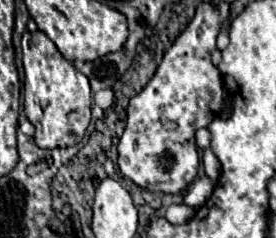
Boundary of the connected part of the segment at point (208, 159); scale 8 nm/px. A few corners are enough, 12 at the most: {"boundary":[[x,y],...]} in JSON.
{"boundary":[[211,148],[203,150],[205,174],[217,182],[219,160]]}

